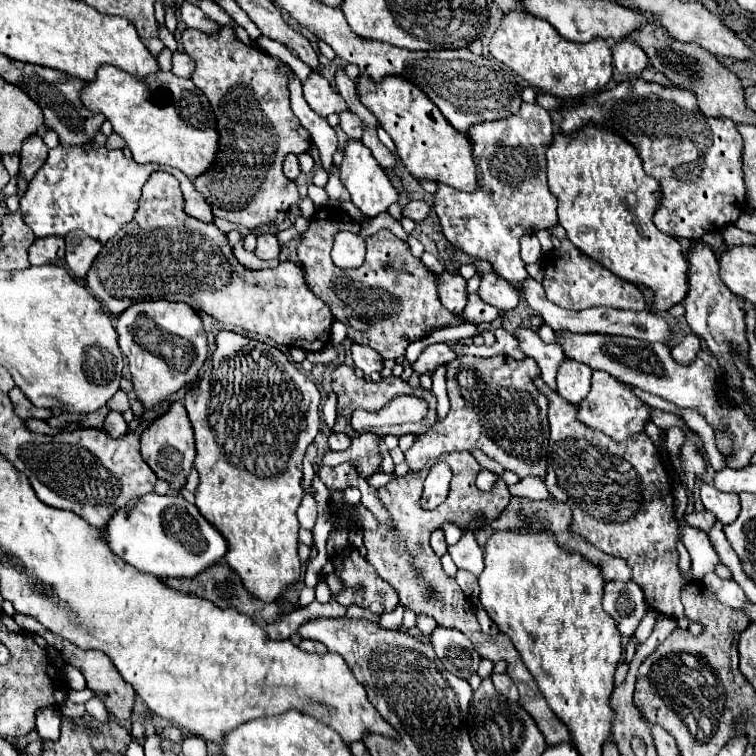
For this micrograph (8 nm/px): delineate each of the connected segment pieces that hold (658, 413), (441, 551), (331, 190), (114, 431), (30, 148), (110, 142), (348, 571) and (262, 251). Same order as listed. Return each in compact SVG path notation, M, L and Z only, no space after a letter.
M650 407L650 415L652 417L652 422L664 430L670 427L682 427L685 425L684 421L680 420L680 417L677 415L664 412L654 407Z
M437 529L433 535L431 535L431 547L433 551L437 553L437 557L443 557L447 553L447 543L445 543L445 535L441 529Z
M333 165L331 175L328 177L328 183L324 187L328 196L332 199L337 199L340 203L350 200L350 194L345 189L339 178L339 167Z
M111 411L107 417L105 417L105 423L103 423L103 429L111 435L111 437L121 437L125 435L129 429L127 429L127 423L123 419L121 413L117 411Z
M33 135L25 141L23 149L21 149L21 167L17 173L17 179L25 179L27 183L35 177L35 173L41 169L41 165L45 163L47 157L47 145L43 143L43 139L39 135Z
M111 133L111 135L107 137L107 145L105 145L105 147L107 147L107 149L119 149L119 151L125 153L125 157L131 157L131 151L127 149L125 141L123 141L117 133Z
M345 547L331 561L335 565L335 575L343 583L343 591L339 591L337 597L335 597L335 601L339 601L341 605L347 607L351 603L357 603L361 607L371 609L373 613L387 613L387 611L391 611L399 603L397 591L385 579L381 579L377 575L377 571L373 569L373 565L369 565L369 561L363 559L355 547Z
M261 233L257 235L257 257L261 259L277 259L281 251L281 245L273 233Z

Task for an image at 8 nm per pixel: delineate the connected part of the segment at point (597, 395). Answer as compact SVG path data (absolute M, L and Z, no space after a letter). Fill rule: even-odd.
M593 371L593 381L591 381L591 391L589 395L579 403L579 421L585 423L591 429L603 431L615 441L623 441L631 437L637 431L643 431L645 421L649 421L649 409L643 401L639 401L627 385L619 383L605 371Z

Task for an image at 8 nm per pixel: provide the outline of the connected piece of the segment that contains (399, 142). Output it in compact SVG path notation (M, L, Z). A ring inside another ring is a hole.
M359 77L357 91L361 103L381 121L381 127L395 143L395 153L419 183L447 183L459 191L477 189L471 141L441 117L439 109L429 101L429 97L425 97L425 93L415 85L409 85L409 81L401 81L401 77L387 77L381 83L369 81L369 77Z

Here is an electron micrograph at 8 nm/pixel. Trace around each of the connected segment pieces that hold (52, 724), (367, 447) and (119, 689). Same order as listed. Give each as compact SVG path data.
M39 709L37 711L37 733L41 739L57 739L61 731L63 713L61 709Z
M371 431L357 435L357 437L353 437L349 449L345 449L341 453L327 451L319 463L327 465L327 467L337 467L345 461L353 463L353 467L357 469L357 473L361 477L369 477L369 475L377 473L383 463L383 455L379 451L379 435L375 435Z
M15 613L13 619L15 619L15 623L17 623L21 629L41 635L51 647L55 647L55 649L61 653L61 657L63 657L69 665L79 667L81 673L85 675L87 685L89 685L91 691L95 691L95 693L107 693L107 695L97 695L97 697L107 705L109 713L113 713L113 715L119 717L119 719L129 719L131 709L133 709L133 697L135 697L135 691L133 691L133 687L131 687L127 681L123 681L123 679L119 677L117 669L113 669L113 663L109 661L109 657L105 657L105 653L101 653L101 651L83 651L83 649L77 649L73 643L65 641L63 637L57 637L57 635L49 633L49 631L47 631L37 619L33 619L33 617L25 617L25 615Z

